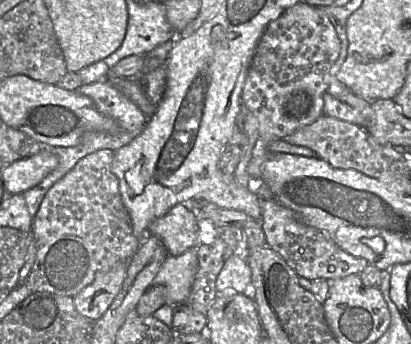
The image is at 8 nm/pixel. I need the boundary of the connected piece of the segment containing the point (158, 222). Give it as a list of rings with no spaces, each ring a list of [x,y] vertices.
[[[187,204],[173,206],[165,215],[155,219],[149,234],[159,237],[172,257],[198,246],[196,212]]]

